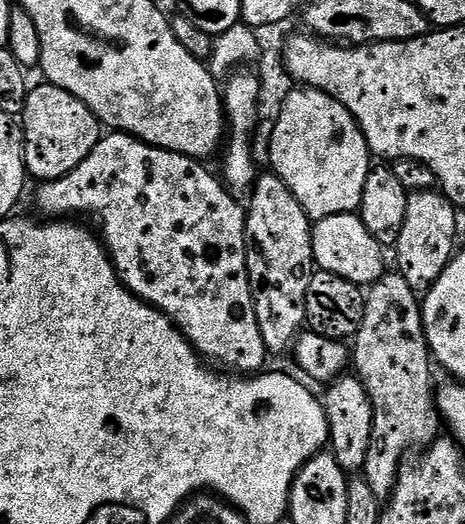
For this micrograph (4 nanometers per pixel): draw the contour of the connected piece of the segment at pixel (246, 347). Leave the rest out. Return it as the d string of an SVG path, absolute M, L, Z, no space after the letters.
M113 131L96 143L92 153L73 172L57 180L45 180L37 187L40 189L36 192L36 208L41 212L37 213L44 218L72 218L75 217L75 212L80 216L86 215L87 212L93 212L100 219L101 229L99 228L99 231L102 233L104 247L107 248L109 256L112 257L112 264L116 267L117 274L120 275L120 281L139 300L144 300L172 319L172 323L192 343L192 347L200 353L201 357L207 358L209 361L217 360L218 363L228 367L225 369L235 370L240 374L256 374L265 367L264 359L269 359L270 354L262 342L262 330L258 330L258 314L254 310L254 298L248 277L248 239L244 233L246 208L243 203L239 204L232 197L235 195L225 187L217 173L215 176L210 169L204 167L208 166L191 156L184 156L181 152L155 148L153 144L146 144L143 140L136 139L135 136Z

